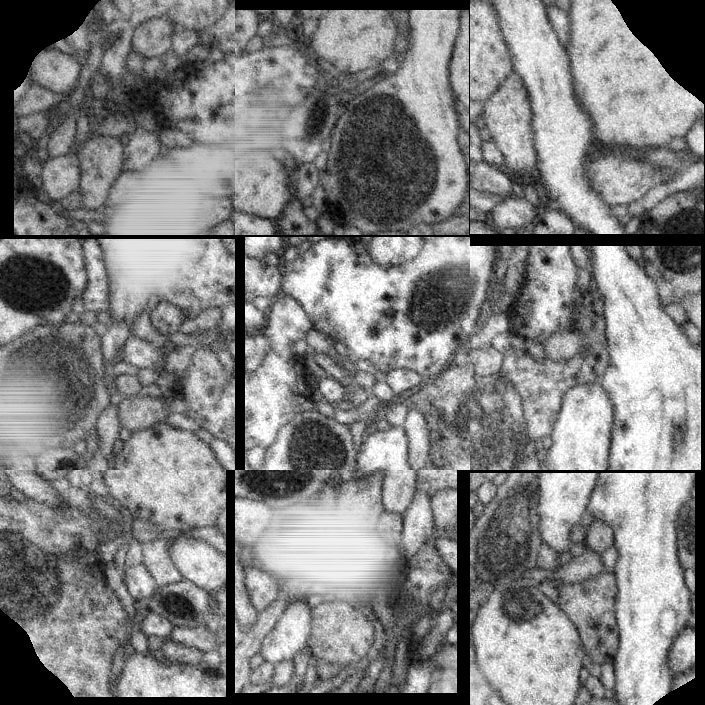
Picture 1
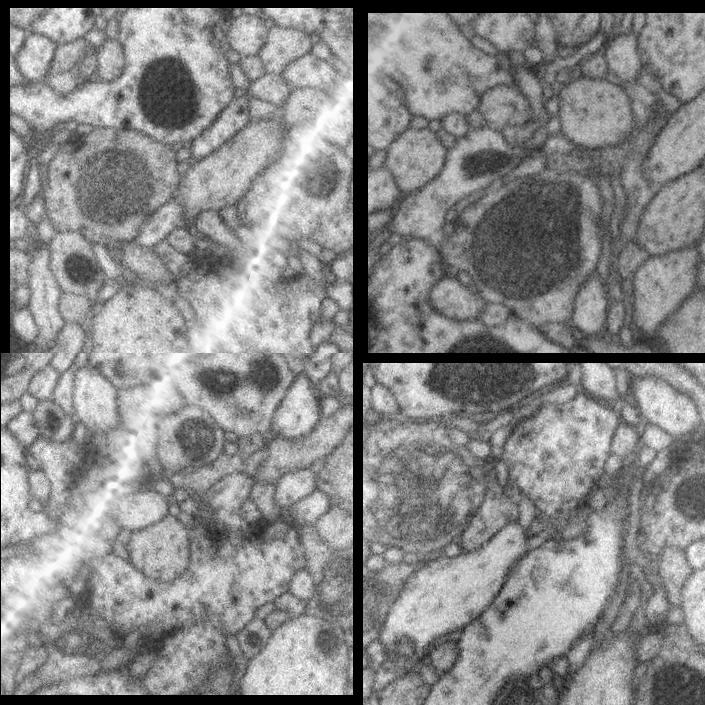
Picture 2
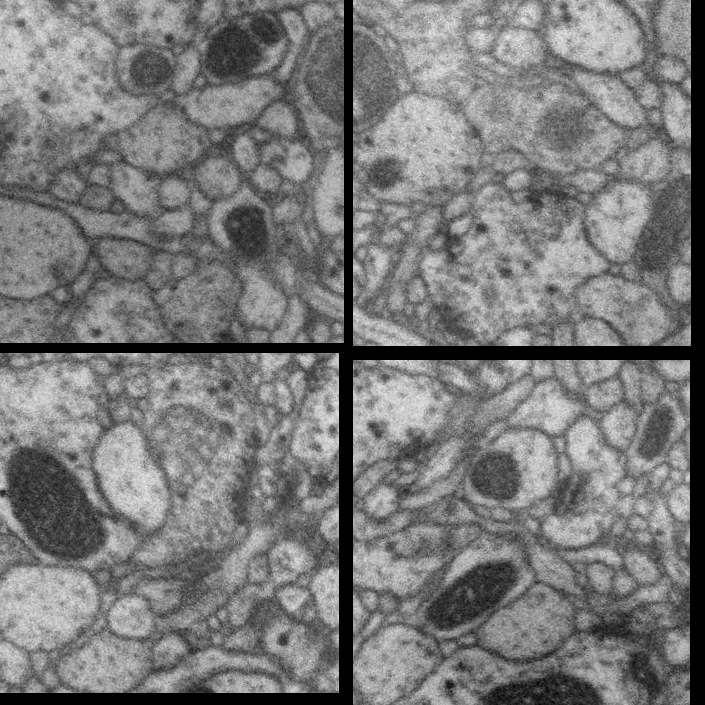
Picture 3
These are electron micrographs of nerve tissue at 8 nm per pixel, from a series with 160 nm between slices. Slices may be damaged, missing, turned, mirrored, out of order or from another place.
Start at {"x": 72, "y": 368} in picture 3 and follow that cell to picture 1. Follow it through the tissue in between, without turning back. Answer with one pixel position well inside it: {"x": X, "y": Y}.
{"x": 656, "y": 381}

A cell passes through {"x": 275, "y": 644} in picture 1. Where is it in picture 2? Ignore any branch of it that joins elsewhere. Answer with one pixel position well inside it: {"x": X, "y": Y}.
{"x": 146, "y": 506}

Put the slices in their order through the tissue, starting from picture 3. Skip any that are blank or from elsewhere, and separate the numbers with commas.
3, 1, 2

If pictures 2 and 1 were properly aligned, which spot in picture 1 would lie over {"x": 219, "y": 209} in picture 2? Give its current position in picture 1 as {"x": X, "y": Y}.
{"x": 143, "y": 331}

